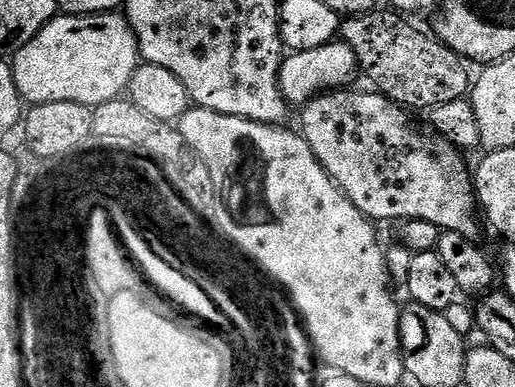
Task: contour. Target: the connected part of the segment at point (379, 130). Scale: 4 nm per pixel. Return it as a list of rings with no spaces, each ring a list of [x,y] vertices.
[[[334,90],[321,94],[311,99],[300,111],[300,134],[308,141],[312,153],[316,153],[316,161],[320,161],[328,177],[332,177],[335,185],[348,197],[348,201],[352,201],[352,205],[356,205],[356,209],[360,209],[360,213],[379,224],[389,219],[428,221],[428,225],[436,225],[439,232],[464,233],[464,237],[477,240],[483,224],[480,222],[480,208],[474,194],[472,171],[469,166],[466,168],[462,160],[465,159],[463,152],[446,139],[431,138],[429,134],[426,136],[406,116],[409,114],[405,110],[385,95],[373,90],[356,90]]]

